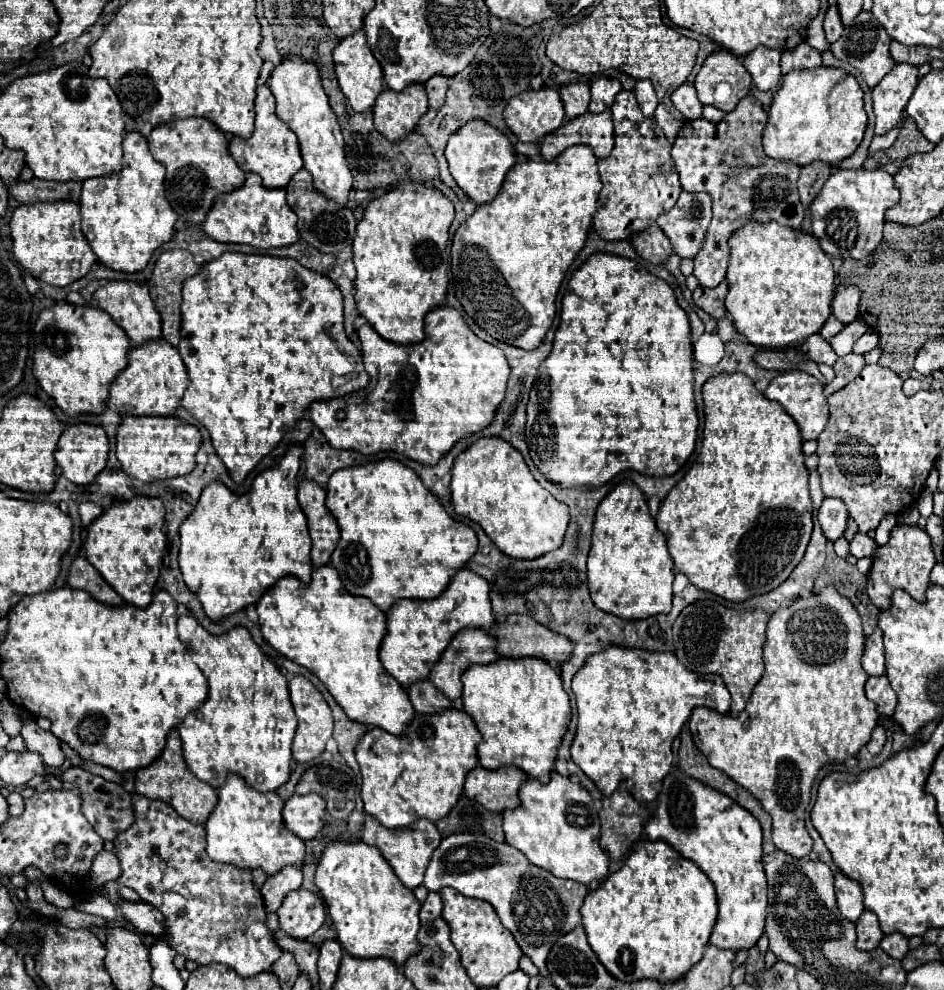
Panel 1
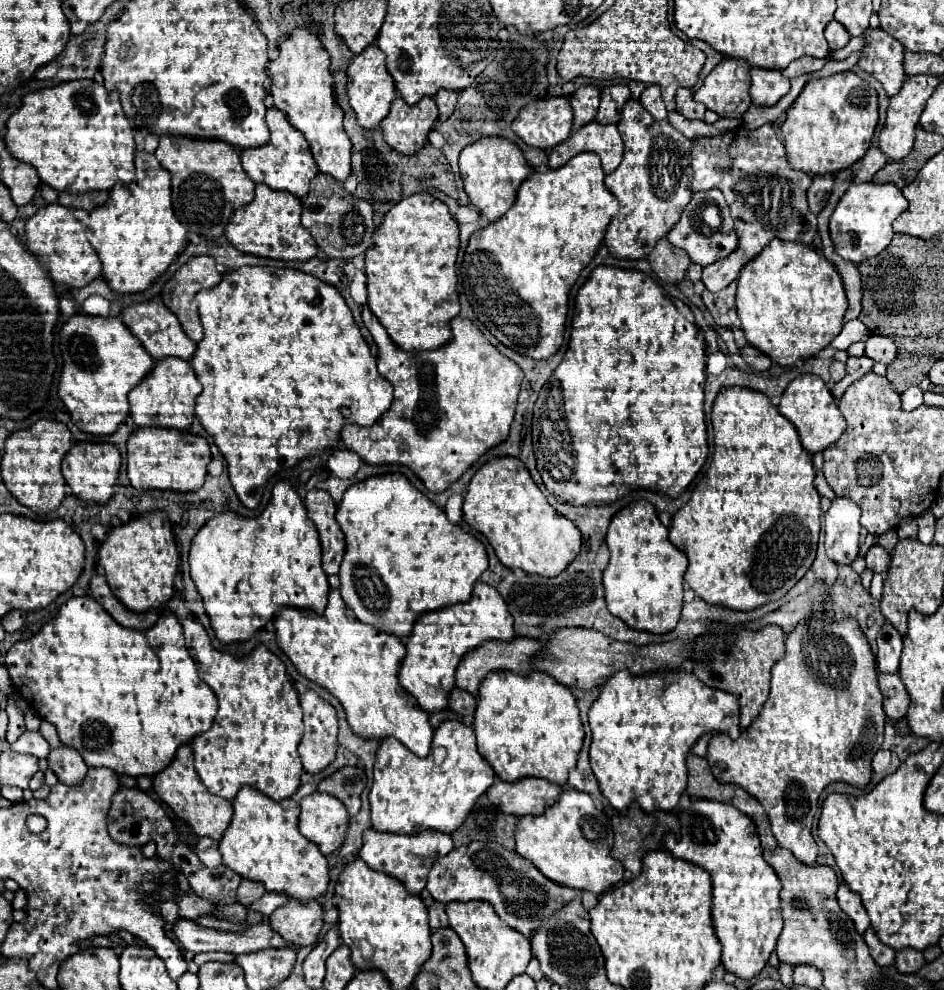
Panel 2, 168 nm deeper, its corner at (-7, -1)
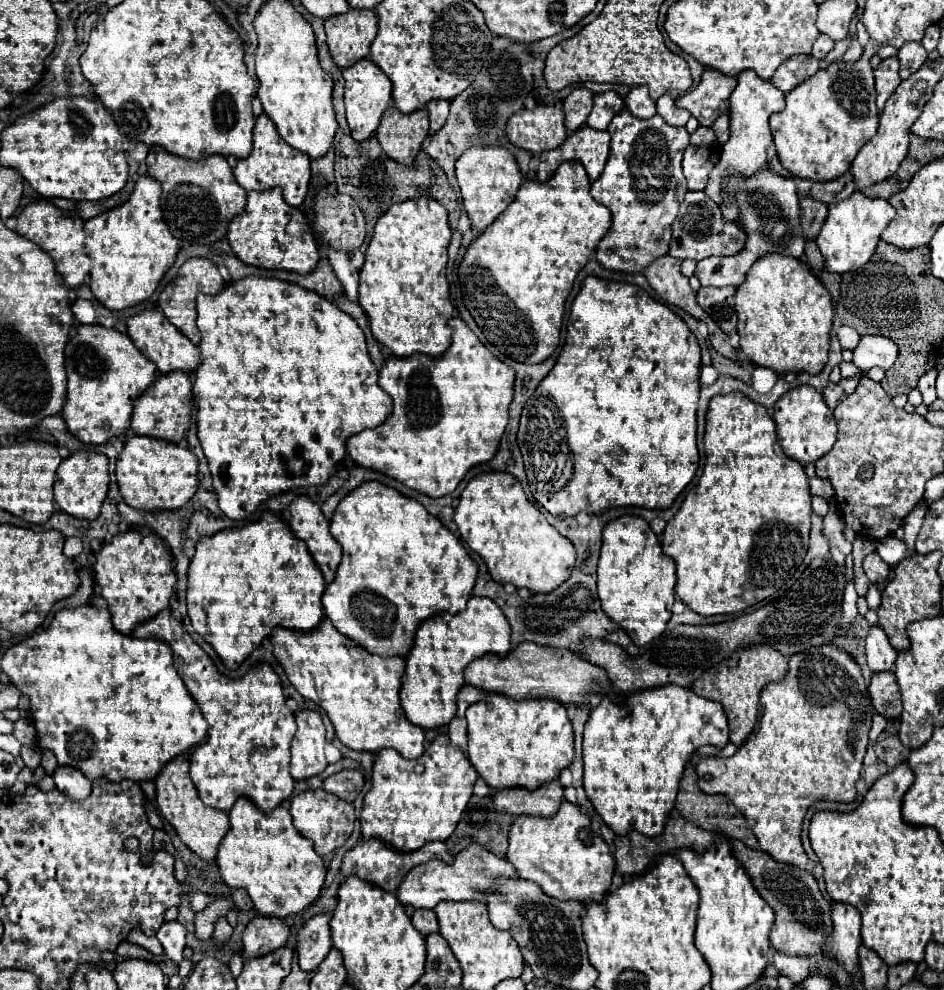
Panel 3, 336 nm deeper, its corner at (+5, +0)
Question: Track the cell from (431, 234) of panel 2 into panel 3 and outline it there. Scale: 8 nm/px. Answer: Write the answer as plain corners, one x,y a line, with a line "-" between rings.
416,198
416,200
394,204
376,222
374,238
368,246
366,262
360,270
358,302
370,320
374,338
398,358
412,356
414,352
438,358
450,346
452,330
448,328
448,320
454,316
454,306
450,302
448,280
446,280
450,238
452,238
452,230
448,226
448,212
440,202
432,198

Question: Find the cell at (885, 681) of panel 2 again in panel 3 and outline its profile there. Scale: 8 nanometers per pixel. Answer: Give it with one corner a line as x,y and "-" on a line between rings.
880,672
872,676
872,682
868,686
868,692
872,696
872,706
878,714
886,718
896,718
902,712
902,698
900,688
896,682
894,672

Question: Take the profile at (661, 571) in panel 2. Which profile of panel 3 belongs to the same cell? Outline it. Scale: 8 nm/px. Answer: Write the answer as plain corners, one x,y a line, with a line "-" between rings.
622,516
604,528
598,562
598,596
602,610
630,636
636,646
646,646
666,630
676,602
676,566
662,554
650,524
638,516

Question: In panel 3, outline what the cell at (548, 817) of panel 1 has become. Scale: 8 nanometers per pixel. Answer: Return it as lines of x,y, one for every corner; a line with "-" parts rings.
562,802
552,818
518,816
508,836
508,862
524,880
536,882
544,894
558,900
604,902
614,874
614,858
608,844
598,838
590,826
590,818
578,806

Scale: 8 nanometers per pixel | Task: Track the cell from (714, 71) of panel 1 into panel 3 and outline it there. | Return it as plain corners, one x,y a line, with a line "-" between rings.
706,68
694,92
686,92
676,100
678,108
688,110
700,126
712,126
720,114
728,114
728,98
736,86
736,78

